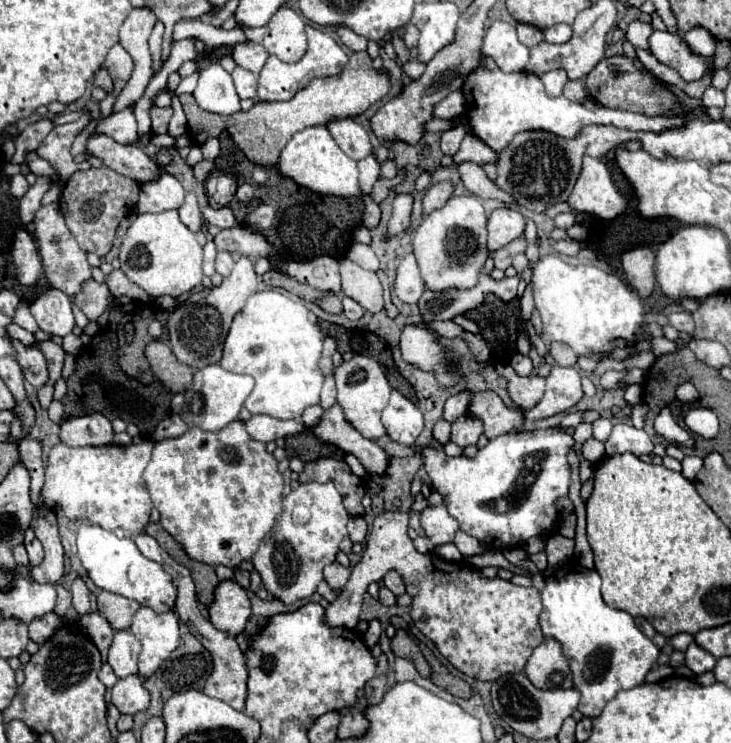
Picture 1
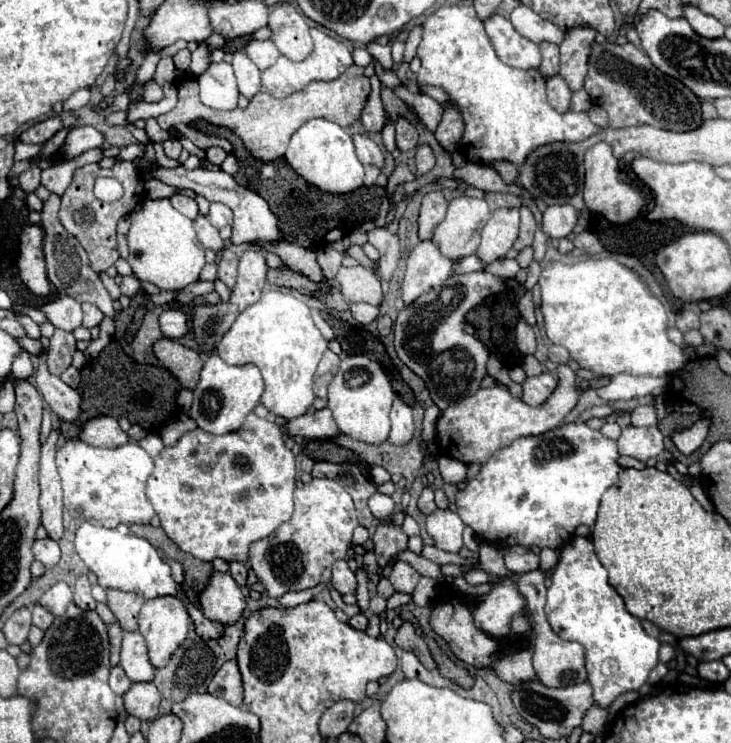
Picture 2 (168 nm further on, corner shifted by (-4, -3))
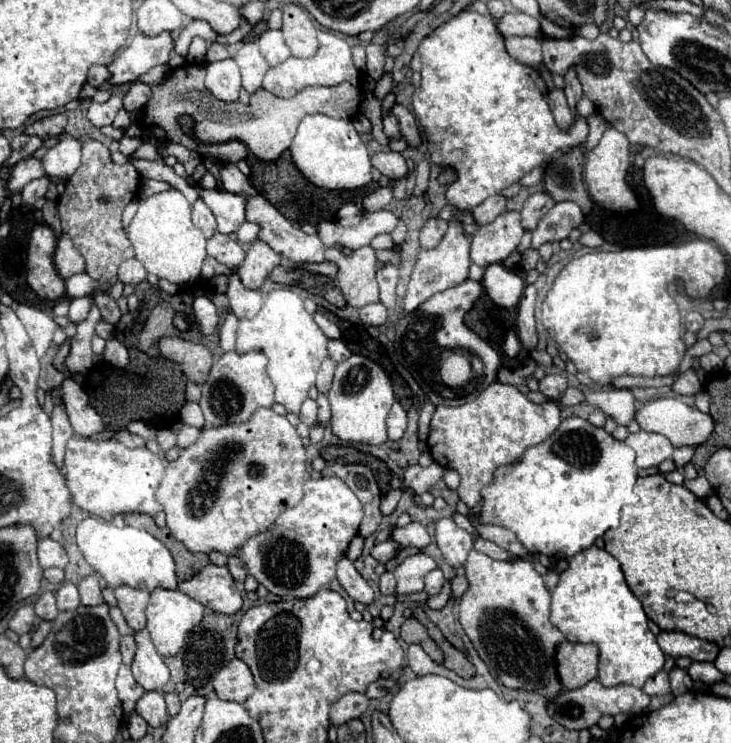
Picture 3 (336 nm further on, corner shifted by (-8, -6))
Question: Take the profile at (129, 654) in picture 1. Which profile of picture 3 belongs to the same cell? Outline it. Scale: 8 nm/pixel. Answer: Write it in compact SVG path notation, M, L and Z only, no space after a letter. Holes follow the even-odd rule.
M138 631L134 639L136 655L132 661L132 675L146 691L160 691L168 683L168 667L164 665L164 659L156 653L146 631Z

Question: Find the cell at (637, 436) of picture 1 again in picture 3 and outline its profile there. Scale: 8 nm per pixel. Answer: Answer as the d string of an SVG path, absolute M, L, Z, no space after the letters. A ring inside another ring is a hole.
M638 431L634 435L628 435L624 441L628 447L636 451L636 467L648 469L660 465L664 459L670 459L672 455L672 443L664 439L660 433L648 433L648 431Z

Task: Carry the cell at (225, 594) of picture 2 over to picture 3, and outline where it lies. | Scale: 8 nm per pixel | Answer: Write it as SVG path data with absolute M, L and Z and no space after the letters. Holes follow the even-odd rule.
M210 563L194 579L180 583L178 589L204 607L210 607L212 611L222 615L234 615L242 609L242 595L236 589L228 567Z

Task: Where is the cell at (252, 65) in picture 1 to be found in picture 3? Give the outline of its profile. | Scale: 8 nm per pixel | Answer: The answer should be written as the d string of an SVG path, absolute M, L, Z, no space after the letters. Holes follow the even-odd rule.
M266 31L260 35L258 39L260 45L260 53L264 55L264 59L268 61L270 67L276 67L280 63L284 63L292 53L284 43L282 31Z

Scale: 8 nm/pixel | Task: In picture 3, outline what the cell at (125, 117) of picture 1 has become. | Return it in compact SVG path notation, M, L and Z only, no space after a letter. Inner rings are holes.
M64 135L60 143L56 143L48 153L42 157L44 173L48 177L68 179L80 165L80 153L82 153L82 139L76 139L72 135Z

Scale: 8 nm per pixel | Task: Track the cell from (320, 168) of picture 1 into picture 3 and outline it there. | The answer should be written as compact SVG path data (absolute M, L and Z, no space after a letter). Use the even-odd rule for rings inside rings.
M306 115L290 147L292 161L300 173L322 189L358 189L372 181L370 157L366 145L350 119L332 119L328 115Z

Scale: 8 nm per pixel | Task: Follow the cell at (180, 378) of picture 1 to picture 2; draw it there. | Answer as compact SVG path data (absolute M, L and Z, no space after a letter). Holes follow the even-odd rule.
M170 338L156 340L154 354L182 382L184 388L194 388L198 384L198 376L204 366L202 354L198 354Z

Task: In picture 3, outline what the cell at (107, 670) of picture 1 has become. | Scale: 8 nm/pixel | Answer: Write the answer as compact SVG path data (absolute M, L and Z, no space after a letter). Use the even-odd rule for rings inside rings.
M122 665L116 677L116 689L118 689L118 697L122 701L122 707L126 713L130 713L136 705L136 701L142 697L144 689L142 685L136 683L136 679L132 677L132 671L128 665Z

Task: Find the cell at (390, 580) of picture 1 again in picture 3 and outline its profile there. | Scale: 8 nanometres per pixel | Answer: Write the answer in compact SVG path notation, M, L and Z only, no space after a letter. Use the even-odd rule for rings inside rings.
M418 553L414 557L406 557L396 569L394 569L394 577L398 581L398 587L396 587L396 593L400 595L408 595L408 593L418 593L424 589L424 577L438 569L438 563L424 555L424 553Z

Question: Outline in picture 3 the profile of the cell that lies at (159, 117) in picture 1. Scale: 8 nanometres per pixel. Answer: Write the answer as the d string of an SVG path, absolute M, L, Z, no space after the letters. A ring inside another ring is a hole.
M184 65L174 69L166 81L160 85L154 85L150 103L142 108L142 121L146 125L160 125L166 129L168 141L180 143L190 147L192 151L200 155L212 155L218 161L226 163L236 163L246 157L246 147L262 161L276 161L292 143L296 129L304 115L310 113L322 113L334 119L350 119L358 113L358 101L360 101L360 89L350 85L350 83L340 83L334 87L306 87L304 91L296 93L294 97L280 99L266 89L256 91L250 95L250 103L242 105L240 101L236 103L224 103L218 99L212 99L210 93L204 87L204 67L202 65ZM184 115L192 117L196 121L196 139L188 137L182 127L180 127L180 117ZM234 139L234 141L230 141ZM238 139L238 141L236 141ZM228 141L228 143L224 143ZM242 141L242 143L240 143Z

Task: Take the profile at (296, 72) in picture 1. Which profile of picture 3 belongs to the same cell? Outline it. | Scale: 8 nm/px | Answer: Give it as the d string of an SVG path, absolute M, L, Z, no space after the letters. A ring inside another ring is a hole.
M320 31L320 49L310 59L296 59L290 57L282 65L272 67L264 77L264 89L270 91L276 97L292 97L298 91L312 87L312 85L338 85L338 83L360 83L360 71L352 63L352 51L350 45L342 35L336 35L332 31Z

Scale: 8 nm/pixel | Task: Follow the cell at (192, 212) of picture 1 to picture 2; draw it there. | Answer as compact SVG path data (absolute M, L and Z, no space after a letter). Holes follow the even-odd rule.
M198 216L198 220L194 222L194 228L198 232L198 240L202 242L204 248L210 248L212 252L222 252L226 246L224 246L224 240L220 238L218 230L208 222L206 216Z

